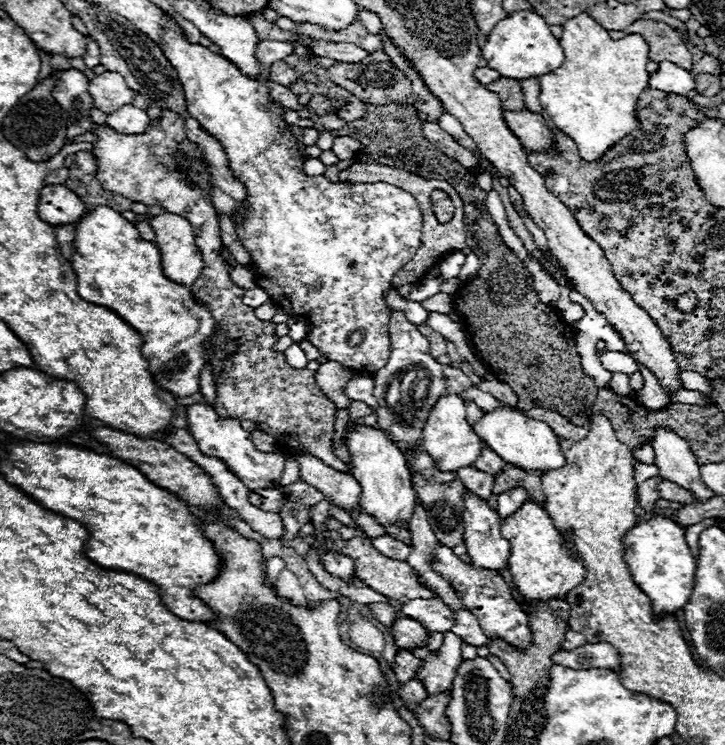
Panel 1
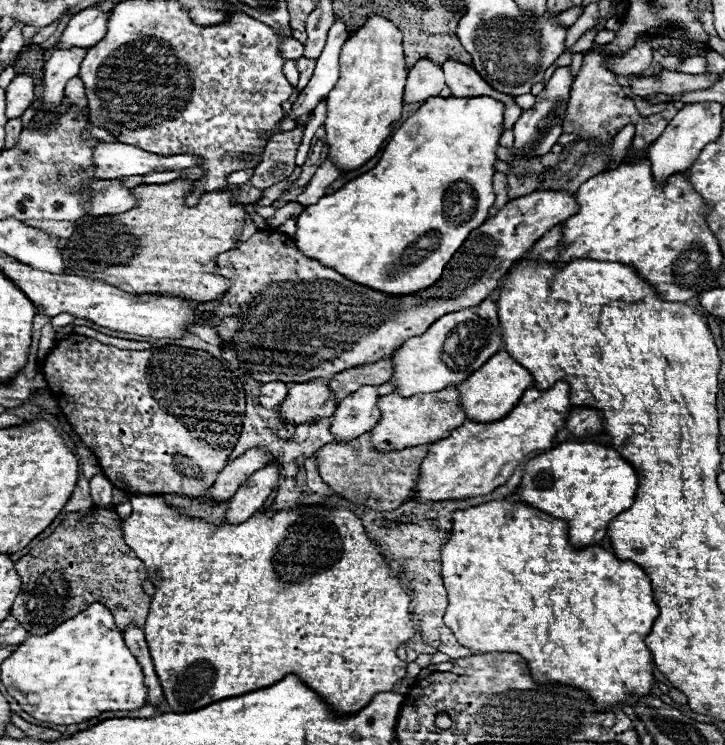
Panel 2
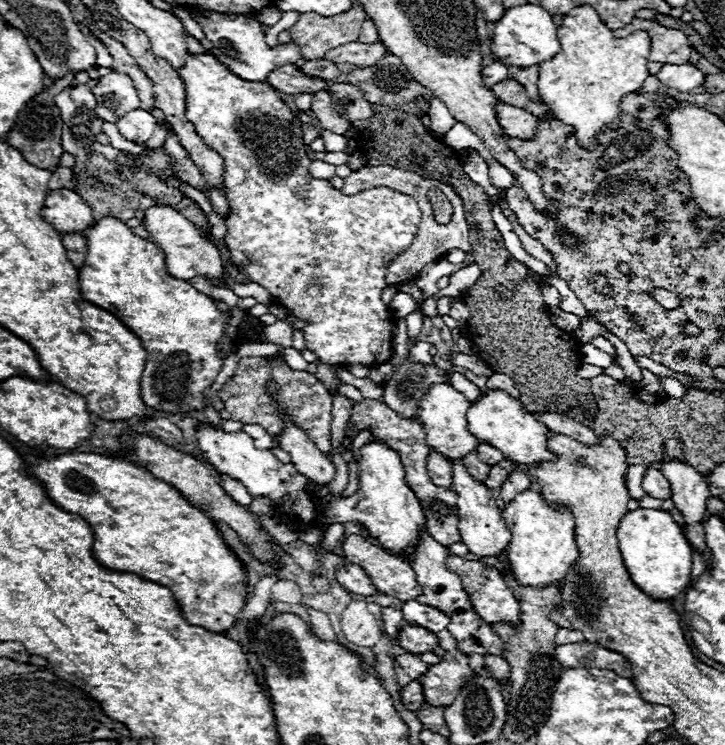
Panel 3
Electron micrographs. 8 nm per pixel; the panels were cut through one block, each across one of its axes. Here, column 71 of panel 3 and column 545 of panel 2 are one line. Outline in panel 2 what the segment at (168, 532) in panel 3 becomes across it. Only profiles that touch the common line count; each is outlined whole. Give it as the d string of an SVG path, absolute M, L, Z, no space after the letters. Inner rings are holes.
M564 442L526 464L518 496L522 502L568 522L572 546L594 546L606 536L608 522L634 502L636 470L614 450L594 442Z

